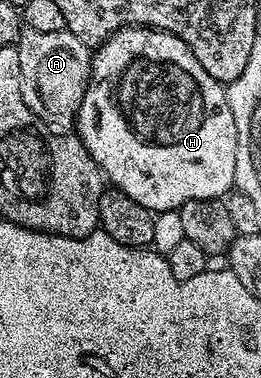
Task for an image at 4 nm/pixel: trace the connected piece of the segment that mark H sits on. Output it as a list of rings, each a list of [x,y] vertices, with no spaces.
[[[140,26],[118,28],[104,44],[92,53],[91,75],[77,111],[75,132],[82,146],[88,150],[91,158],[100,166],[104,179],[112,187],[127,194],[127,198],[135,198],[135,202],[139,202],[139,206],[148,208],[154,214],[180,210],[183,205],[192,200],[215,200],[224,197],[234,187],[233,179],[235,178],[237,127],[235,126],[235,114],[231,114],[231,106],[227,102],[225,89],[226,85],[211,78],[211,74],[207,74],[207,70],[203,70],[203,66],[199,66],[195,54],[191,54],[189,47],[178,36],[172,36],[170,32],[159,32],[156,28]]]

